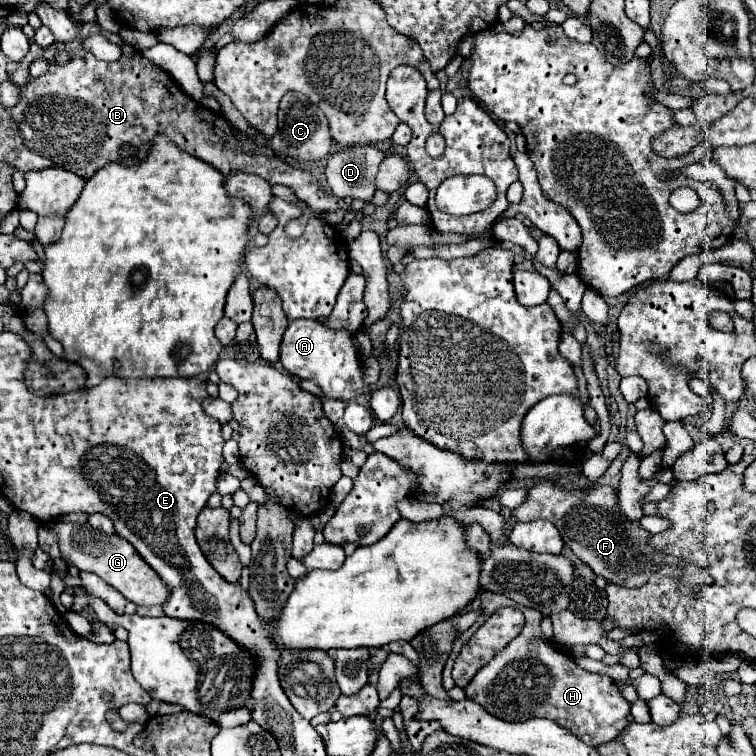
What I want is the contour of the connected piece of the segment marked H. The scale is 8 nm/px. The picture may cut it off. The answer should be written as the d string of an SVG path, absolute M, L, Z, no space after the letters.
M527 606L517 608L525 614L525 628L519 638L497 652L463 688L467 698L481 704L491 716L507 722L549 718L573 732L587 746L599 746L613 740L627 726L629 714L629 702L621 696L613 678L579 668L571 654L561 652L549 640L543 640L539 628L543 620L541 612Z

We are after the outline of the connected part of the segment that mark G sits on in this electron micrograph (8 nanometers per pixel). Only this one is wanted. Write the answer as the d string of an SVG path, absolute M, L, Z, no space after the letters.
M57 522L51 530L59 532L61 554L65 554L73 566L77 566L83 572L95 572L133 604L151 606L151 604L167 602L171 590L163 584L159 574L151 566L147 566L147 562L143 562L139 552L129 542L125 542L125 538L121 538L119 534L109 536L103 534L101 530L95 530L89 524L79 524L79 522L67 522L67 524Z

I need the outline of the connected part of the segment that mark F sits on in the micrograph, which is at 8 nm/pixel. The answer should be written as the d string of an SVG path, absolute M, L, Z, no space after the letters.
M543 480L529 490L527 502L513 510L513 516L519 522L531 522L539 518L551 520L575 556L581 558L597 576L615 586L639 588L661 566L675 564L675 556L649 546L649 532L641 528L639 520L629 520L623 516L619 510L617 492L611 486L599 486L593 490L567 490L553 480Z

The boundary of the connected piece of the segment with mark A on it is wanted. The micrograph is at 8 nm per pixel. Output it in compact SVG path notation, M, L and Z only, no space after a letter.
M293 320L283 336L279 362L283 368L301 378L301 380L315 380L327 398L337 398L343 402L349 402L365 392L369 392L369 386L363 382L363 368L359 362L359 356L353 348L351 334L349 332L335 332L327 330L327 326L319 320Z

